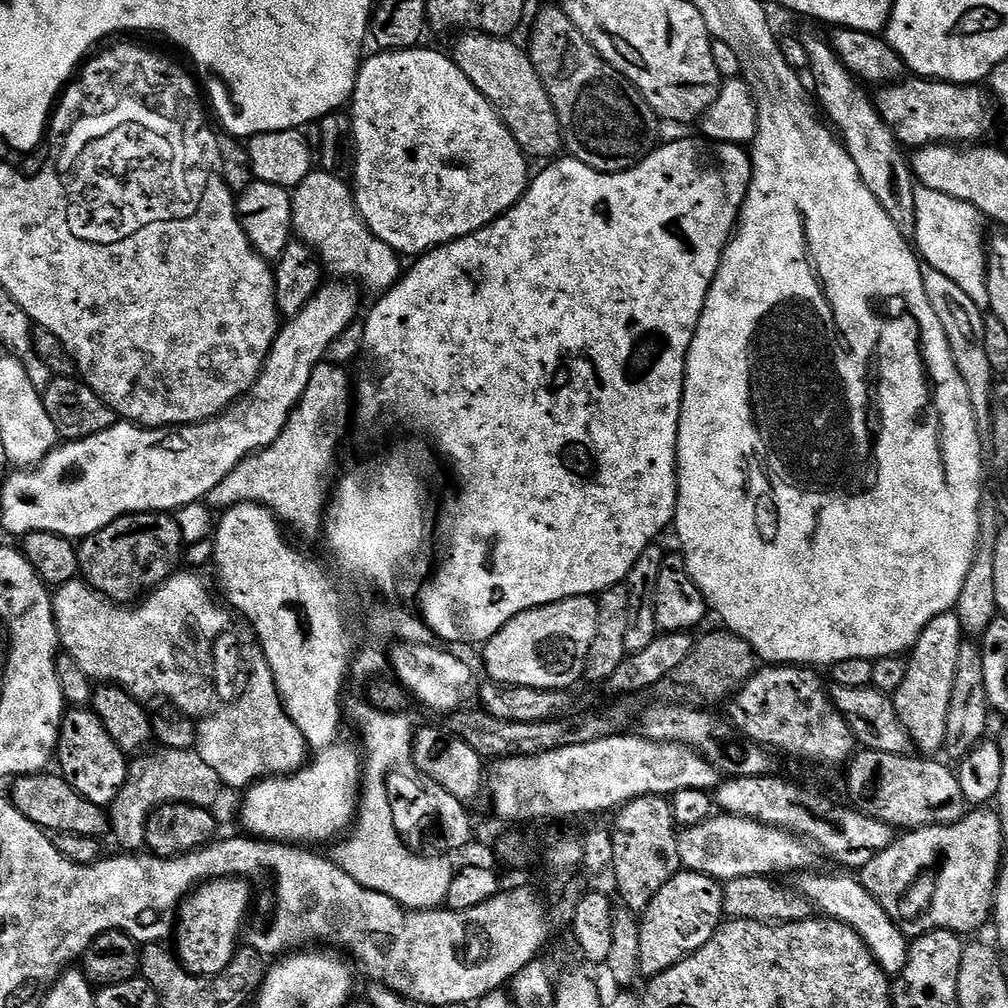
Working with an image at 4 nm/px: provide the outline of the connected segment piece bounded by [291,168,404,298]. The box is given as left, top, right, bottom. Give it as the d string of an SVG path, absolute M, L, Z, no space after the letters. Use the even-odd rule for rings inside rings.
M318 168L313 170L296 189L293 189L292 195L292 208L293 208L293 233L305 244L307 244L313 251L318 253L318 258L321 262L321 265L332 275L332 273L338 275L335 277L343 278L346 280L353 280L352 278L357 278L357 280L364 286L365 290L372 294L374 298L378 298L396 285L397 281L400 280L400 277L404 272L404 265L402 266L401 257L399 253L386 245L386 242L378 240L371 230L365 225L364 219L361 218L360 211L357 210L356 198L351 185L348 185L342 180L343 177L340 177L337 173L327 172L324 169Z

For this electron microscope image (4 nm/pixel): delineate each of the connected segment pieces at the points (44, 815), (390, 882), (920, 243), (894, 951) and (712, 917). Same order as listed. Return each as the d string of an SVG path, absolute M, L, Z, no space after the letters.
M54 772L40 773L28 776L19 776L13 781L14 790L10 792L12 804L24 817L30 818L35 825L38 825L44 831L54 834L74 834L76 836L87 836L102 838L109 833L111 821L105 809L96 806L94 803L84 799L65 779Z
M363 801L358 821L351 833L351 840L345 839L334 847L332 858L340 869L356 880L360 886L386 894L407 911L422 912L437 910L447 900L450 874L444 868L418 868L413 851L397 832L393 818L385 805L374 806L373 802Z
M917 187L915 249L923 261L953 280L958 288L981 309L989 309L988 246L984 236L984 214L962 199L950 198L941 191Z
M810 876L798 885L799 891L810 901L817 913L829 920L837 920L852 928L876 958L877 964L889 974L899 974L908 961L909 937L900 931L900 926L888 916L886 909L863 887L859 879L848 876Z
M681 870L654 894L654 902L639 917L641 977L662 974L706 946L724 919L724 884L706 874Z

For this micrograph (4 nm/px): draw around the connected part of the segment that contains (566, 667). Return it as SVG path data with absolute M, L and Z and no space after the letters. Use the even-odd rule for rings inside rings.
M571 596L546 606L538 606L510 618L494 638L483 645L483 671L496 684L513 684L516 688L541 688L544 692L556 692L559 688L572 688L584 680L586 654L598 634L598 606L592 596Z

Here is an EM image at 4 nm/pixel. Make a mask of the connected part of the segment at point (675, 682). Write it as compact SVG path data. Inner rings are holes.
M718 628L716 632L700 636L688 658L674 668L669 677L669 699L679 706L701 710L713 708L734 692L739 693L757 670L758 657L751 641L744 640L728 629Z

